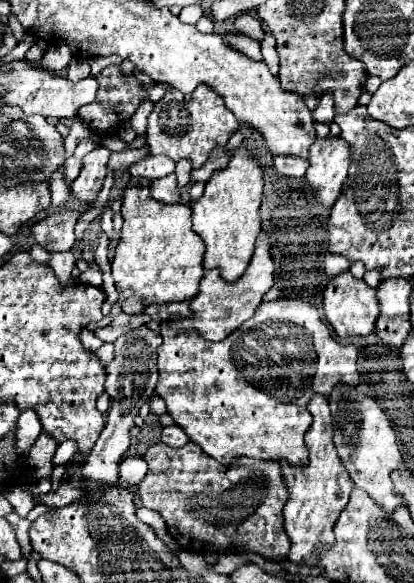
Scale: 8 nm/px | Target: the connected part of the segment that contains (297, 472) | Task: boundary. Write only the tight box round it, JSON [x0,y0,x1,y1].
[279,393,353,567]

